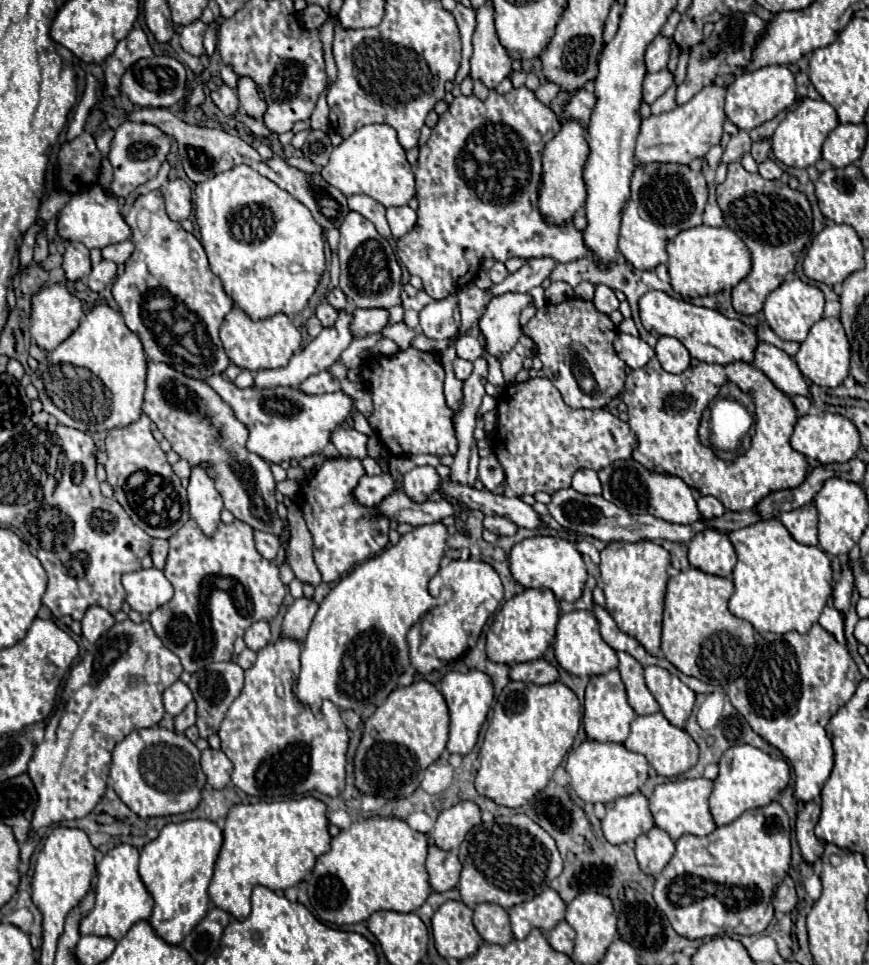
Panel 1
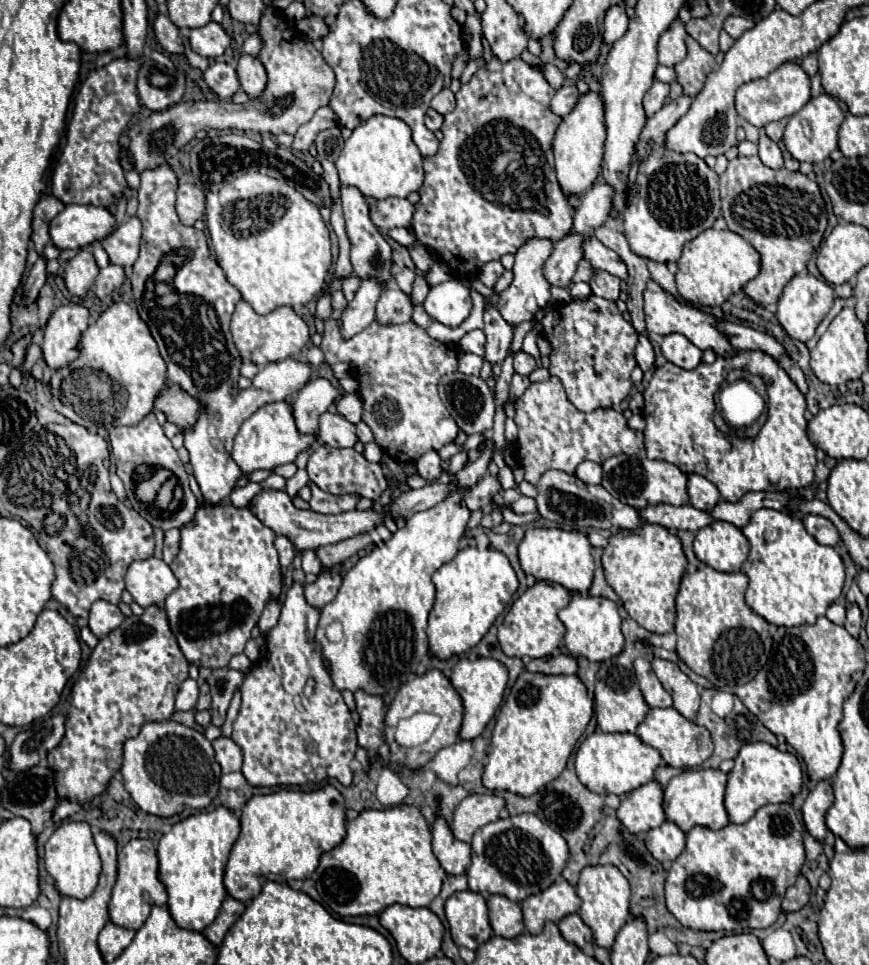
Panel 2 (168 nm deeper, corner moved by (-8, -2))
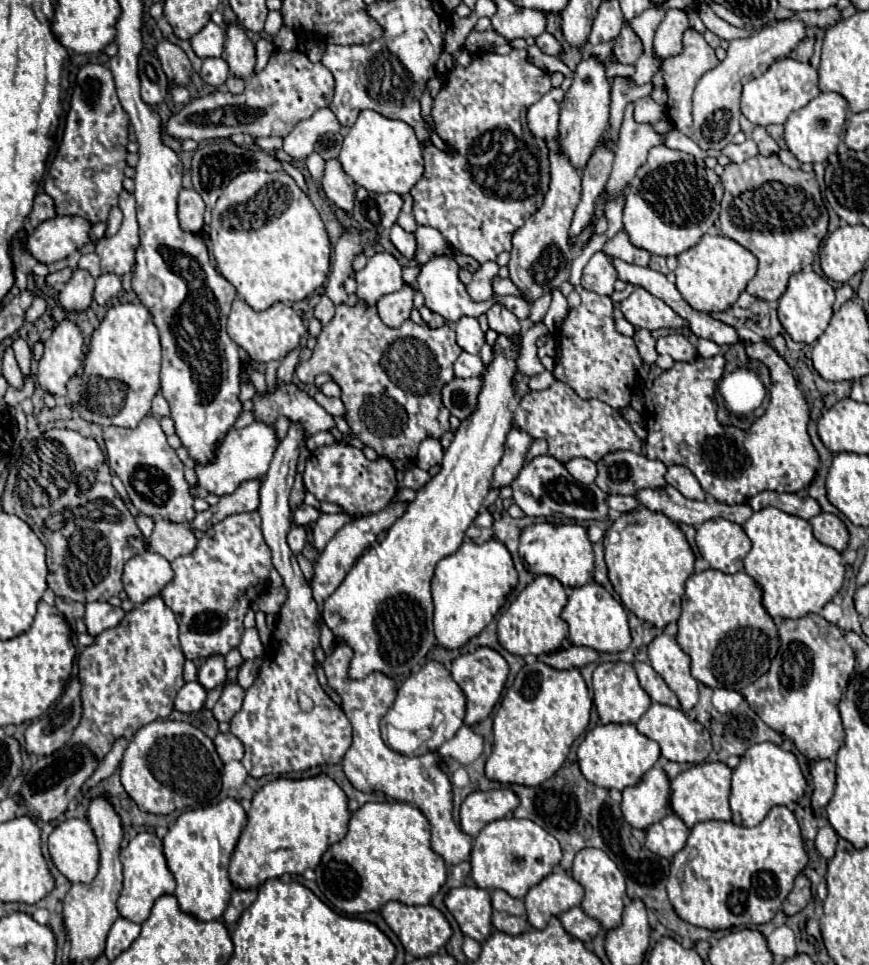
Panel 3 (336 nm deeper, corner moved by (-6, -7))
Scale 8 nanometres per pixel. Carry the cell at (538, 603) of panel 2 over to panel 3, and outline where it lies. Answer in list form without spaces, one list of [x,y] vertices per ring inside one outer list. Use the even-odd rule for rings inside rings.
[[[538,575],[526,589],[520,591],[516,601],[498,619],[498,641],[514,655],[542,655],[562,647],[568,637],[568,625],[560,617],[566,605],[566,587],[550,575]]]

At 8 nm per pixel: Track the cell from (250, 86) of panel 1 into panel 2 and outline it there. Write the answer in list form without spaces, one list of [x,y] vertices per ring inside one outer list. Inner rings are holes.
[[[240,56],[236,72],[238,72],[240,88],[248,96],[260,96],[264,92],[264,88],[266,88],[266,70],[256,56]]]

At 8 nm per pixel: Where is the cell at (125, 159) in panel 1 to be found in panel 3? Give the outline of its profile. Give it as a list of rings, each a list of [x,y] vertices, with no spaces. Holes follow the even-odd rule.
[[[274,51],[270,55],[268,65],[258,73],[246,79],[246,87],[242,93],[234,95],[234,93],[222,93],[222,91],[214,91],[208,97],[200,97],[194,99],[190,103],[184,105],[184,109],[180,113],[174,113],[164,129],[178,139],[186,139],[186,137],[196,137],[196,141],[204,141],[204,139],[226,139],[234,133],[246,133],[252,137],[286,137],[294,125],[302,119],[312,117],[318,109],[328,107],[334,95],[334,77],[332,73],[322,65],[322,63],[310,63],[310,59],[306,57],[306,53],[302,51],[290,51],[290,53],[282,53],[282,51]]]

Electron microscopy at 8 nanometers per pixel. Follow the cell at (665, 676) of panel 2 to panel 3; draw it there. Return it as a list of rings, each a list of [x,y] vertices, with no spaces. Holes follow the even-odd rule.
[[[660,633],[658,637],[654,637],[652,643],[648,645],[648,657],[650,657],[654,671],[660,673],[664,677],[664,681],[668,683],[668,687],[678,695],[682,709],[684,711],[692,709],[698,703],[698,681],[690,675],[690,657],[680,649],[676,637],[666,635],[666,633]]]

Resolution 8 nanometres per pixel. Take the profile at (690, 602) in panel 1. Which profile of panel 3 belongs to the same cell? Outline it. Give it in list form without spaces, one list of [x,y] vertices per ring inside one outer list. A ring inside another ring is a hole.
[[[716,569],[694,573],[686,581],[676,639],[692,659],[692,675],[712,689],[744,689],[766,673],[770,661],[778,653],[778,629],[766,609],[762,609],[762,589],[758,589],[758,585],[754,585],[754,579],[744,571],[732,575]]]

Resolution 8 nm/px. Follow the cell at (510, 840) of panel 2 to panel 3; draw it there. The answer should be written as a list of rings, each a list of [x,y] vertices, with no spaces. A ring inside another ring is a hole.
[[[506,817],[488,823],[474,839],[470,863],[472,877],[482,889],[504,889],[508,895],[522,899],[530,887],[538,885],[552,873],[554,865],[562,859],[560,843],[530,819]]]

